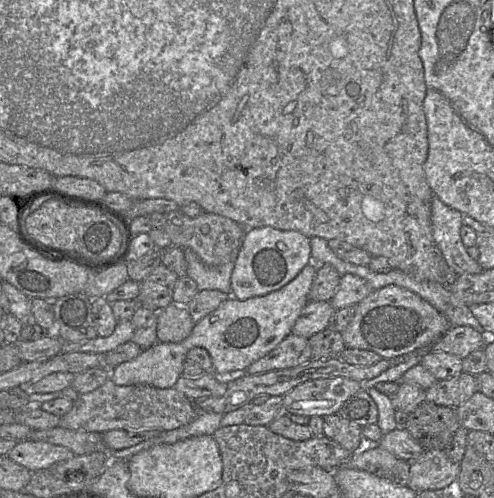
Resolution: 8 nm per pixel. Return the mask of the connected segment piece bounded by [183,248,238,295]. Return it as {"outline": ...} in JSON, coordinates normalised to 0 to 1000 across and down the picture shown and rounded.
{"outline":[[[370,498],[379,524],[379,554],[391,560],[403,584],[441,582],[468,592],[468,552],[482,514],[474,502],[460,528],[425,534],[409,526],[401,512],[383,498]]]}

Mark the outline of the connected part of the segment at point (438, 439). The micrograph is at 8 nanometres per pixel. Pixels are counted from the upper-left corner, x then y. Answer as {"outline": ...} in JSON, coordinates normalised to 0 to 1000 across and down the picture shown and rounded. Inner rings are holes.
{"outline":[[[856,805],[826,833],[824,865],[858,906],[899,904],[933,857],[925,821]]]}

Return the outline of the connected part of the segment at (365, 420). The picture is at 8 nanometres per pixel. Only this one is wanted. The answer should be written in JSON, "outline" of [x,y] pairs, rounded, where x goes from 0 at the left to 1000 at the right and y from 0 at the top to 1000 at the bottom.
{"outline":[[[731,781],[706,797],[680,831],[731,859],[741,853],[763,851],[765,817],[743,783]]]}

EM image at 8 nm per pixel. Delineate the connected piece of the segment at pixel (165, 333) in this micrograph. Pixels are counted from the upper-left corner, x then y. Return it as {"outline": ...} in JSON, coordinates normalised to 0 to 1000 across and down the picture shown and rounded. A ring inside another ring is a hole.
{"outline":[[[348,606],[318,629],[318,683],[366,687],[387,671],[393,651],[379,616]]]}

